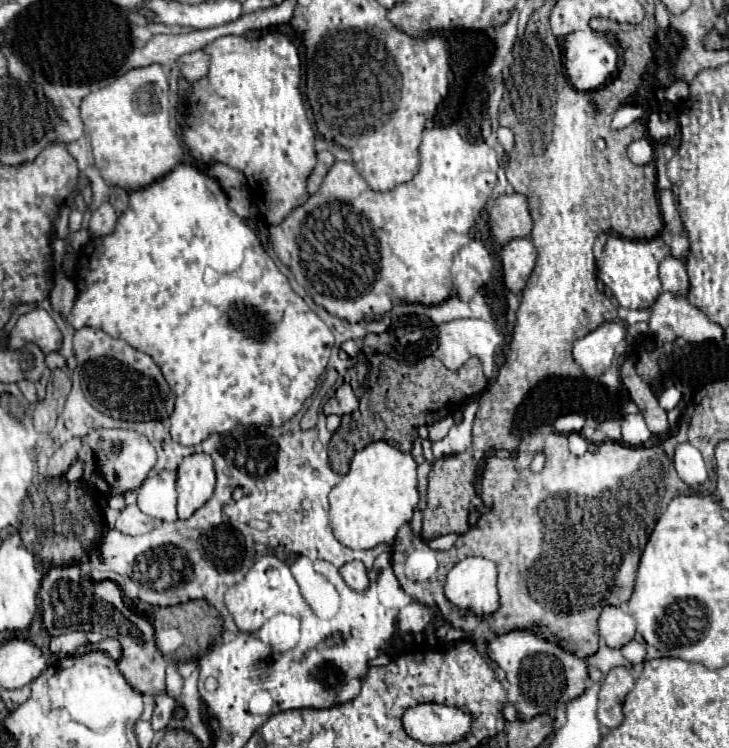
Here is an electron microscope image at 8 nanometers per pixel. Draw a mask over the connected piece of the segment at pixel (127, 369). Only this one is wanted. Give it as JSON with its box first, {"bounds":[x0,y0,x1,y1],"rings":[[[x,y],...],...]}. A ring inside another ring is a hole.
{"bounds":[74,328,174,420],"rings":[[[80,328],[74,334],[78,372],[88,402],[106,416],[120,420],[162,420],[174,410],[174,394],[156,362],[132,348],[122,338],[112,338],[100,328]]]}

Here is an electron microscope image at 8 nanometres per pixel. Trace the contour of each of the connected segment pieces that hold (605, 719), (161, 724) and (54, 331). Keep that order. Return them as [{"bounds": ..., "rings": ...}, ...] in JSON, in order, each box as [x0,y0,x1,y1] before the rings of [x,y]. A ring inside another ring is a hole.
[{"bounds":[598,666,634,728],"rings":[[[626,666],[612,668],[600,688],[598,720],[606,728],[616,728],[622,722],[622,702],[634,688],[634,678]]]},{"bounds":[152,696,176,730],"rings":[[[158,696],[156,700],[156,708],[154,708],[154,716],[152,716],[152,730],[166,730],[170,718],[172,718],[172,710],[176,706],[176,700],[172,696]]]},{"bounds":[8,308,62,354],"rings":[[[36,308],[36,310],[18,318],[14,330],[10,332],[8,348],[18,350],[26,342],[38,344],[46,354],[60,350],[62,332],[58,330],[56,322],[52,320],[52,316],[46,310]]]}]

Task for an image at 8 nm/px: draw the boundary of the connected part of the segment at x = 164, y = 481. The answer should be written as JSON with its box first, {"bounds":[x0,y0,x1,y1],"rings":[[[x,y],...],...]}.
{"bounds":[138,470,176,522],"rings":[[[162,470],[150,476],[138,490],[138,508],[158,520],[174,522],[176,516],[176,472]]]}

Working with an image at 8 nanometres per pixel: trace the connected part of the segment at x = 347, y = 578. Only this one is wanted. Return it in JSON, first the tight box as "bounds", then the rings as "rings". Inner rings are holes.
{"bounds":[340,560,368,592],"rings":[[[354,560],[354,562],[348,562],[340,568],[340,574],[344,578],[344,582],[356,590],[356,592],[362,592],[368,588],[368,574],[366,574],[366,568],[362,562]]]}

